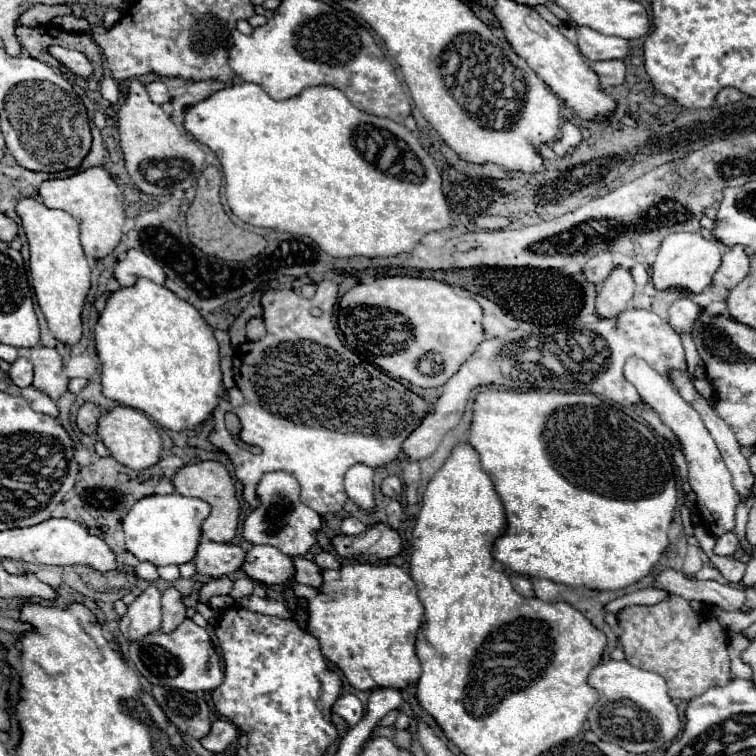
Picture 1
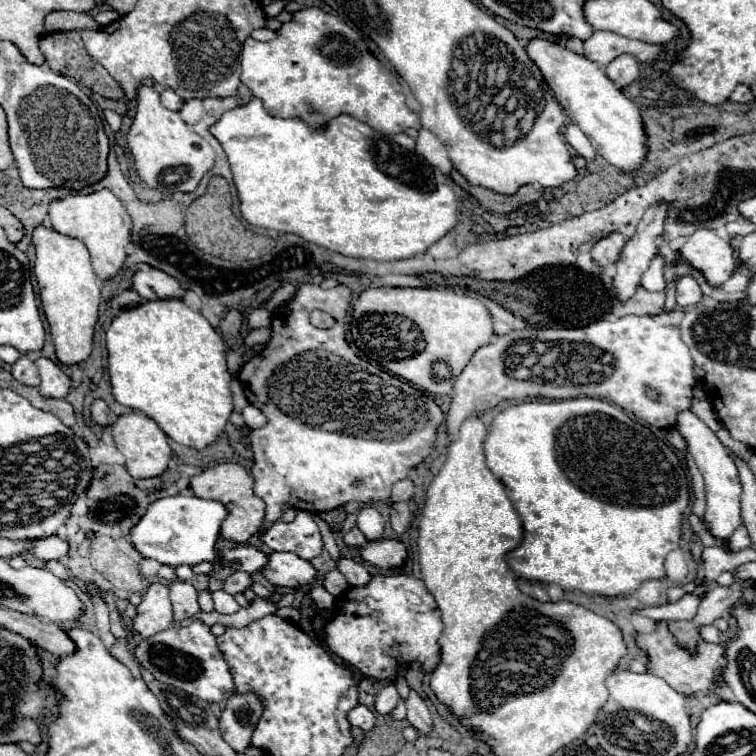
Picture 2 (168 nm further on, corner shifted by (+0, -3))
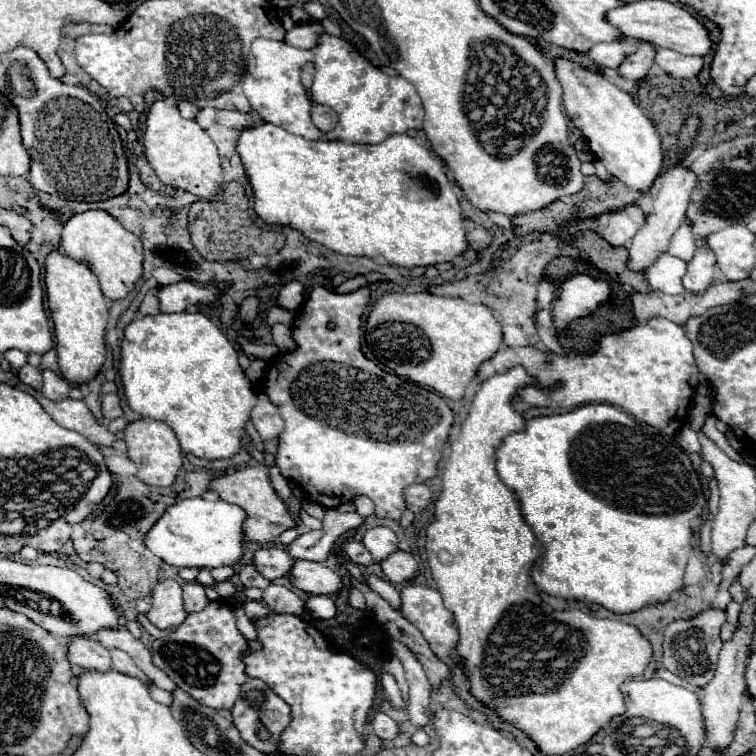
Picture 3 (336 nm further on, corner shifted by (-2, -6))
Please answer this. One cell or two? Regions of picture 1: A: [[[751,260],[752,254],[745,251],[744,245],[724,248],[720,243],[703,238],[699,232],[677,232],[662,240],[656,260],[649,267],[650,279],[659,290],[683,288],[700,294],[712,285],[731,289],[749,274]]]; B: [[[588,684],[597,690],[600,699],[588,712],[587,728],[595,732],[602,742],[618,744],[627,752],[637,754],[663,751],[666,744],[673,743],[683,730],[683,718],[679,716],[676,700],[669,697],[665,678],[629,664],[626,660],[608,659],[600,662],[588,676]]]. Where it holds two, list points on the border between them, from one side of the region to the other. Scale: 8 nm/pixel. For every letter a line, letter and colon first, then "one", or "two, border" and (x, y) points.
A: two, border (725, 248), (722, 253), (721, 263), (712, 276), (712, 284)
B: one

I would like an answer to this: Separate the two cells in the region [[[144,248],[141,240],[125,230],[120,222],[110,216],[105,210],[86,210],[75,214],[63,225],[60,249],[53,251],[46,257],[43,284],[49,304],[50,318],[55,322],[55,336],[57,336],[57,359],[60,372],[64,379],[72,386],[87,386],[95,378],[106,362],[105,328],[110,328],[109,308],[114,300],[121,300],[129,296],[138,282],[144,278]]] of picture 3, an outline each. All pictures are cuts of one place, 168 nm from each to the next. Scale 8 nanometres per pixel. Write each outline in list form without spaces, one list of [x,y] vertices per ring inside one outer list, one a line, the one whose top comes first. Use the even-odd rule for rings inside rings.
[[[86,210],[67,219],[63,225],[59,251],[91,269],[98,278],[101,292],[110,302],[128,297],[145,276],[141,276],[143,269],[146,270],[141,240],[125,230],[105,210]]]
[[[53,251],[46,257],[43,284],[49,304],[50,318],[55,322],[57,359],[60,372],[72,386],[87,386],[106,362],[105,328],[110,328],[110,301],[101,292],[97,276],[79,262],[61,251]]]

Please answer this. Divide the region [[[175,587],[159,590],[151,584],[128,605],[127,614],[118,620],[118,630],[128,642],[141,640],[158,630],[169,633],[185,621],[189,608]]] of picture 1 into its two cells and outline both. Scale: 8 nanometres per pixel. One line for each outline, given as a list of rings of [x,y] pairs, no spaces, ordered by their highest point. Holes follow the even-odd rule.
[[[151,584],[137,599],[128,605],[127,614],[118,620],[118,630],[128,642],[141,640],[144,636],[161,629],[162,590]]]
[[[175,587],[162,591],[162,623],[163,632],[173,632],[175,628],[185,621],[189,608],[183,604],[181,593]]]

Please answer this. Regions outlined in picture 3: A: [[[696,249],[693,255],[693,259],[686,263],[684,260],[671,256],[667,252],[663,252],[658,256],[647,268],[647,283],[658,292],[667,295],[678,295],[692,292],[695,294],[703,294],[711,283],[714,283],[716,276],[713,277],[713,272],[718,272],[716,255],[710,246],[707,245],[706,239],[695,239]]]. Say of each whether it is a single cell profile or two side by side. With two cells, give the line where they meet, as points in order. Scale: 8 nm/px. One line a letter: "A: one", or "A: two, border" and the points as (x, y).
A: two, border (687, 263), (681, 281), (688, 290)

